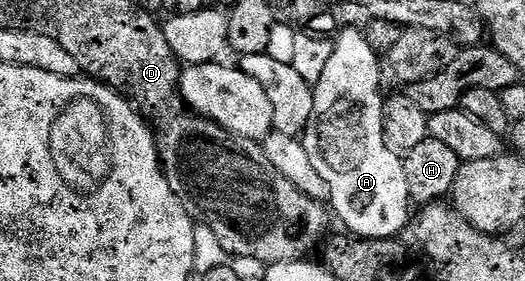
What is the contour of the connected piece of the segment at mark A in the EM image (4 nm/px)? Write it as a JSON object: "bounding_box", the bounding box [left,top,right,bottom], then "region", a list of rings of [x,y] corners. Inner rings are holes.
{"bounding_box":[300,27,411,239],"region":[[[349,27],[346,29],[345,32],[342,33],[338,39],[335,39],[333,43],[333,52],[331,53],[331,59],[327,61],[327,65],[323,68],[323,77],[319,77],[319,81],[313,87],[313,108],[311,109],[311,121],[305,127],[305,134],[300,136],[300,141],[303,146],[307,149],[307,158],[311,161],[311,165],[315,169],[315,173],[319,173],[319,177],[323,177],[323,181],[327,181],[327,189],[329,190],[329,198],[328,202],[331,204],[333,203],[332,210],[335,212],[337,210],[337,215],[339,218],[345,222],[344,230],[346,232],[352,233],[354,236],[363,238],[363,239],[391,239],[394,235],[398,235],[399,232],[404,229],[405,224],[409,222],[411,218],[411,210],[409,211],[409,207],[411,208],[411,200],[409,198],[409,194],[407,193],[407,177],[405,176],[405,165],[404,162],[396,155],[395,153],[391,153],[391,149],[387,149],[387,145],[385,144],[385,138],[383,137],[383,105],[385,104],[385,99],[383,98],[383,94],[381,95],[381,67],[383,71],[383,63],[382,60],[379,58],[376,51],[371,49],[371,45],[367,45],[367,41],[365,40],[365,32],[364,30],[358,29],[357,31],[353,27]]]}

